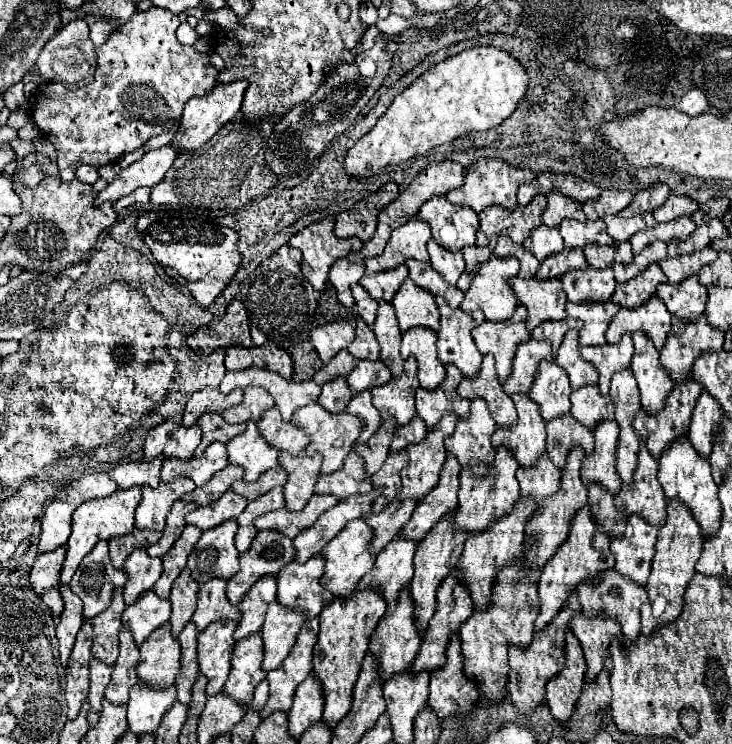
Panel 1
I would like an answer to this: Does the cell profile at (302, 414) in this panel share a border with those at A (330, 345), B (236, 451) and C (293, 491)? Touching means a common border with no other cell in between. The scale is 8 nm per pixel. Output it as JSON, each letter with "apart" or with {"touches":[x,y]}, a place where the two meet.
{"A":"apart","B":"apart","C":{"touches":[314,454]}}

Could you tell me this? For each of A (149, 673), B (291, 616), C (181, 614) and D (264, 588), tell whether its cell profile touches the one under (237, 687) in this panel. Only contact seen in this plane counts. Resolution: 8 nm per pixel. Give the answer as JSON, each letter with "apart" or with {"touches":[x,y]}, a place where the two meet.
{"A":"apart","B":{"touches":[263,652]},"C":"apart","D":{"touches":[248,634]}}

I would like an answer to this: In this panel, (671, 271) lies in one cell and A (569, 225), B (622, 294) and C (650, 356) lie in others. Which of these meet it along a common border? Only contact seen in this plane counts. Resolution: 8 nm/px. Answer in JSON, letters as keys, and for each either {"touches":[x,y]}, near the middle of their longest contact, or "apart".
{"A":"apart","B":{"touches":[663,272]},"C":"apart"}

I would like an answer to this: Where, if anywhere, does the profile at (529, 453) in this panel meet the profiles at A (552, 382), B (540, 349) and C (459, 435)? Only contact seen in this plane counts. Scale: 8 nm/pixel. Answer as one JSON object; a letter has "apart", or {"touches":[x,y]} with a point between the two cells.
{"A":{"touches":[538,405]},"B":{"touches":[519,393]},"C":{"touches":[491,437]}}

